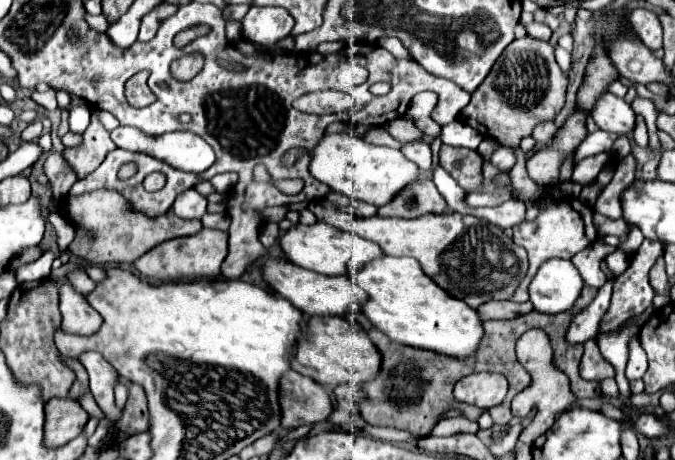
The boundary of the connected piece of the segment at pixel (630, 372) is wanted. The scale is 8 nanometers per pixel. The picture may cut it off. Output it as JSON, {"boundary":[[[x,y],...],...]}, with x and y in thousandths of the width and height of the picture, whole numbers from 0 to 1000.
{"boundary":[[[945,735],[933,739],[933,778],[930,778],[930,796],[927,796],[927,817],[930,826],[945,826],[954,817],[960,800],[960,783],[957,783],[957,765],[951,761],[951,752],[945,748]]]}

